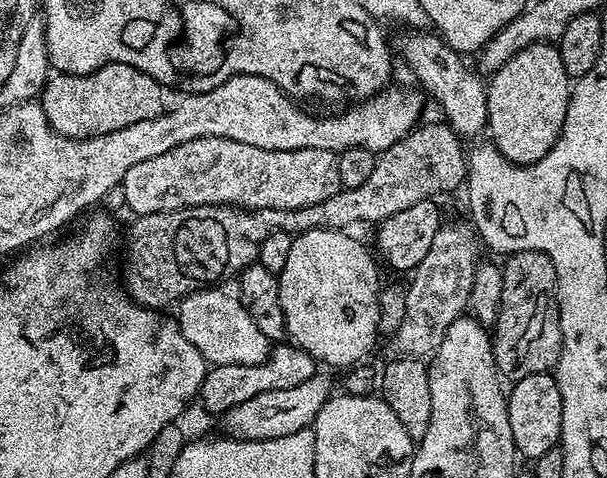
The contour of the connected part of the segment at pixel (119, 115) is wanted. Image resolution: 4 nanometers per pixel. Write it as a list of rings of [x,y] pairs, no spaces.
[[[111,63],[93,73],[57,73],[50,76],[39,104],[47,115],[47,123],[56,133],[82,141],[111,131],[123,131],[123,127],[143,123],[143,119],[155,119],[167,108],[161,93],[163,87],[151,79],[151,75],[130,65]]]

